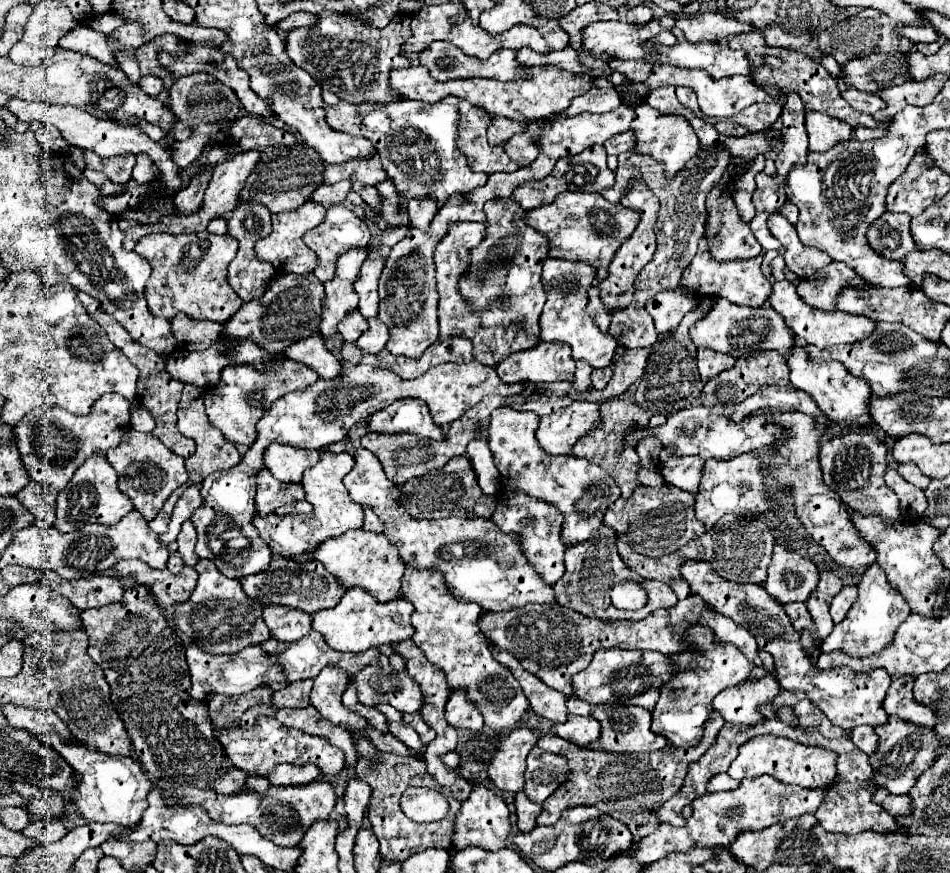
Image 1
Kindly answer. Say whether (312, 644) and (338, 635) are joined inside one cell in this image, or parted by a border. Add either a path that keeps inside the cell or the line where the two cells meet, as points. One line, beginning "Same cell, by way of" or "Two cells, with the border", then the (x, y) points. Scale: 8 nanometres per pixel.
Two cells, with the border (312, 629), (316, 629), (319, 635), (324, 637), (328, 646), (342, 652), (358, 653), (365, 652), (370, 648), (377, 648)

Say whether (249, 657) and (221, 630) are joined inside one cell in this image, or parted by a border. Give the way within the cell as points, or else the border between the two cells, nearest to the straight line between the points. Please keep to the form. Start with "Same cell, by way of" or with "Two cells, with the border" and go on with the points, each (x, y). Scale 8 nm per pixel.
Two cells, with the border (190, 643), (196, 645), (200, 650), (213, 655), (237, 654), (248, 646), (260, 645)

